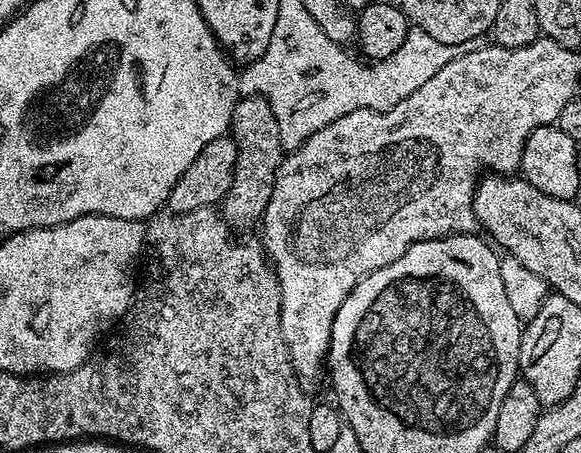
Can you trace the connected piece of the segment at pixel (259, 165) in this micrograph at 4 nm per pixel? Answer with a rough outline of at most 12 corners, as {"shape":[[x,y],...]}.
{"shape":[[262,96],[232,110],[232,186],[220,211],[235,233],[259,223],[284,149]]}

